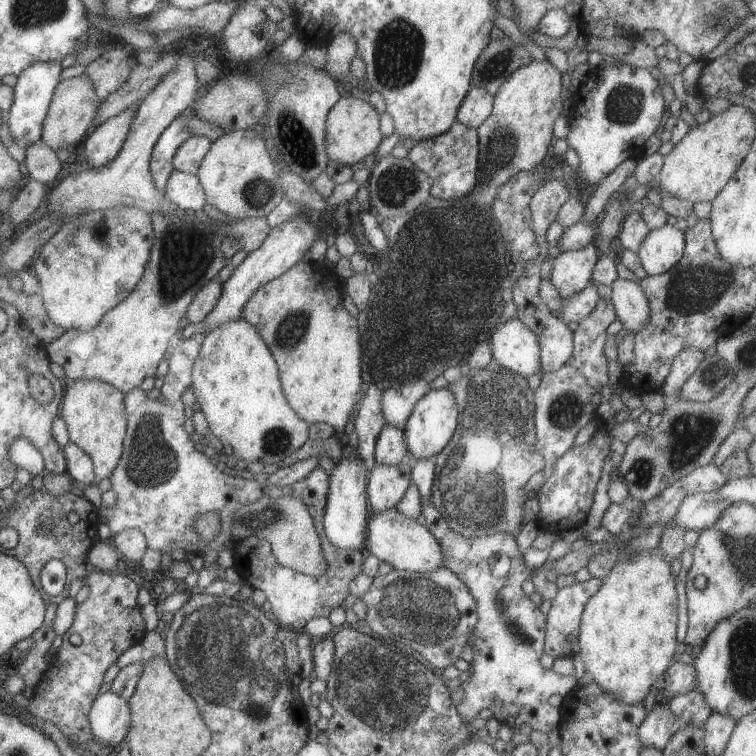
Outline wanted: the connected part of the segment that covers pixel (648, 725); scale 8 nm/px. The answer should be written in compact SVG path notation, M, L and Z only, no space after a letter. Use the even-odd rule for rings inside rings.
M669 703L654 704L639 726L639 737L644 747L662 750L681 727L681 720L672 712Z

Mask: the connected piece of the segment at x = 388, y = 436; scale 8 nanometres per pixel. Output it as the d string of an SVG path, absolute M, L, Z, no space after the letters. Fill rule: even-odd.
M384 425L376 439L375 460L383 465L397 465L407 461L407 455L404 431L396 425Z

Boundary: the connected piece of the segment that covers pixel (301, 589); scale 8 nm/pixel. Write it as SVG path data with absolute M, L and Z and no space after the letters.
M246 537L234 543L233 568L241 575L243 582L250 584L254 589L262 589L267 600L272 604L272 617L289 630L297 631L301 636L304 625L314 617L328 617L330 612L340 606L348 592L348 578L338 578L334 574L323 574L319 577L305 575L290 567L282 566L274 556L273 548L268 540L260 537Z

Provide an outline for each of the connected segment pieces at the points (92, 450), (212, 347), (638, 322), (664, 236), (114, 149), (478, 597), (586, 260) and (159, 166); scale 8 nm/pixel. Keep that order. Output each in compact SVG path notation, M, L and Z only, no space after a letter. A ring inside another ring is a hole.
M100 379L65 380L60 417L65 420L69 440L76 443L92 459L96 482L109 478L118 464L127 433L125 394Z
M243 316L236 320L229 320L205 333L199 355L193 364L191 387L208 421L210 437L217 446L225 444L232 446L234 464L244 460L247 463L258 461L264 465L276 466L286 456L294 454L309 438L309 424L293 411L286 400L280 376L278 376L278 366L270 352L270 347L258 329Z
M618 277L611 287L611 300L618 320L628 332L636 334L649 323L651 317L648 297L640 285L632 280Z
M666 223L660 228L649 229L637 255L648 275L661 275L680 260L684 251L685 232Z
M130 105L119 115L101 122L84 139L85 155L91 167L112 163L123 147L132 123L137 115L137 106Z
M431 502L423 503L423 514L426 519L425 525L436 542L440 544L443 565L468 587L476 601L476 610L479 616L476 626L473 628L474 643L471 644L473 660L470 663L470 676L467 683L462 686L465 693L462 701L456 705L456 711L460 713L466 724L486 708L492 712L498 722L507 724L515 730L522 724L528 724L532 730L549 733L560 724L560 709L550 705L548 698L552 694L560 694L562 697L567 695L577 685L577 678L558 675L541 663L541 656L545 653L547 616L522 591L522 582L530 578L532 570L526 565L520 550L518 550L516 535L496 533L471 539L464 538L448 526L446 519Z
M588 243L580 250L562 252L553 260L549 279L562 299L575 295L591 284L593 268L598 259L594 243Z
M180 116L168 125L154 145L149 167L152 180L161 193L165 192L167 180L175 169L172 164L174 153L190 135L191 132L185 127L185 121Z

